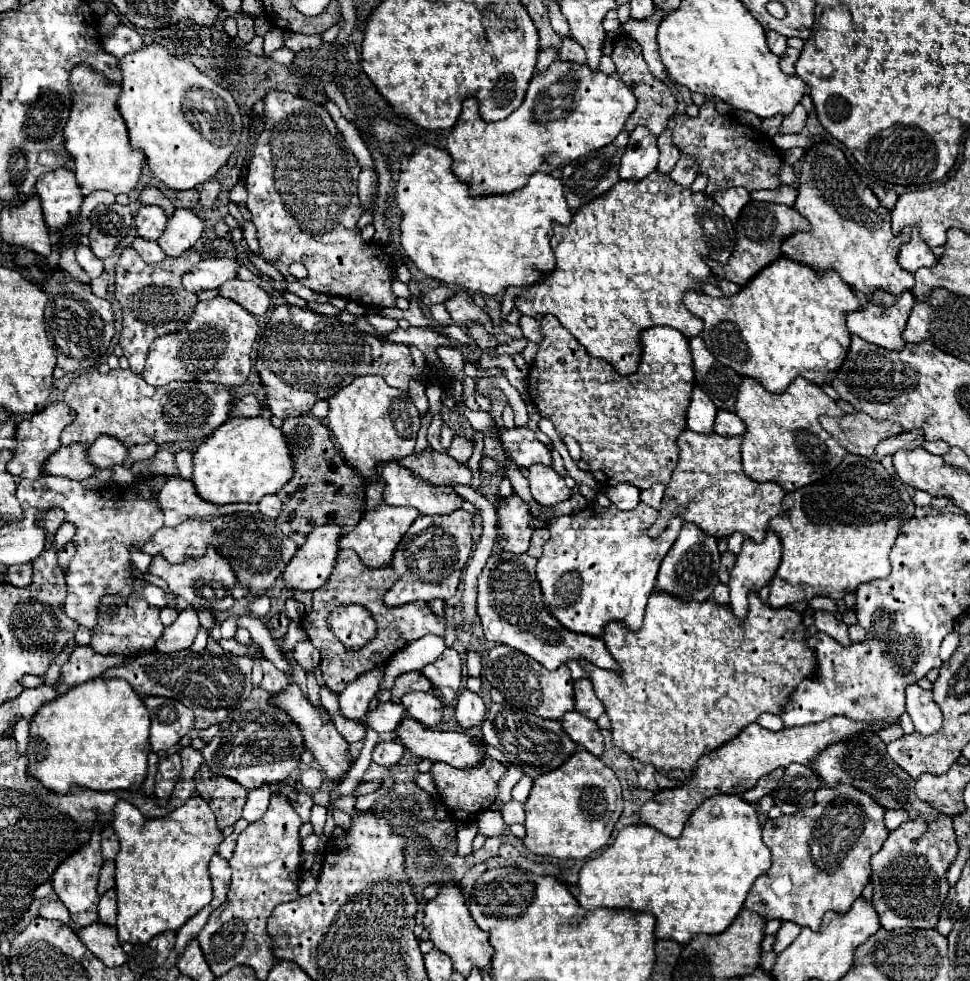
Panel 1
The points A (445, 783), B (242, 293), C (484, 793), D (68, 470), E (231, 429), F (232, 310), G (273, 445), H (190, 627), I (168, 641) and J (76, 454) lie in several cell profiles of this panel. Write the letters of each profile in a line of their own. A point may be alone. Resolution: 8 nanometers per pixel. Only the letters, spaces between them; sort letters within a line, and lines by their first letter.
A C
B
D J
E G
F
H I

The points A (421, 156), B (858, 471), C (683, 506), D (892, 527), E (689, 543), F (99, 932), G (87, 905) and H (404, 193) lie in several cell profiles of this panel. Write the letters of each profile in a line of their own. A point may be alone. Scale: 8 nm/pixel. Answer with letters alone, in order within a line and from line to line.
A H
B D
C
E
F
G

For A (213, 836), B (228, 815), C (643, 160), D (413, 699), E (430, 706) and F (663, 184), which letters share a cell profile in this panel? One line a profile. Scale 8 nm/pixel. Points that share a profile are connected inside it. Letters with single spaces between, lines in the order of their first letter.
A
B
C
D E
F

